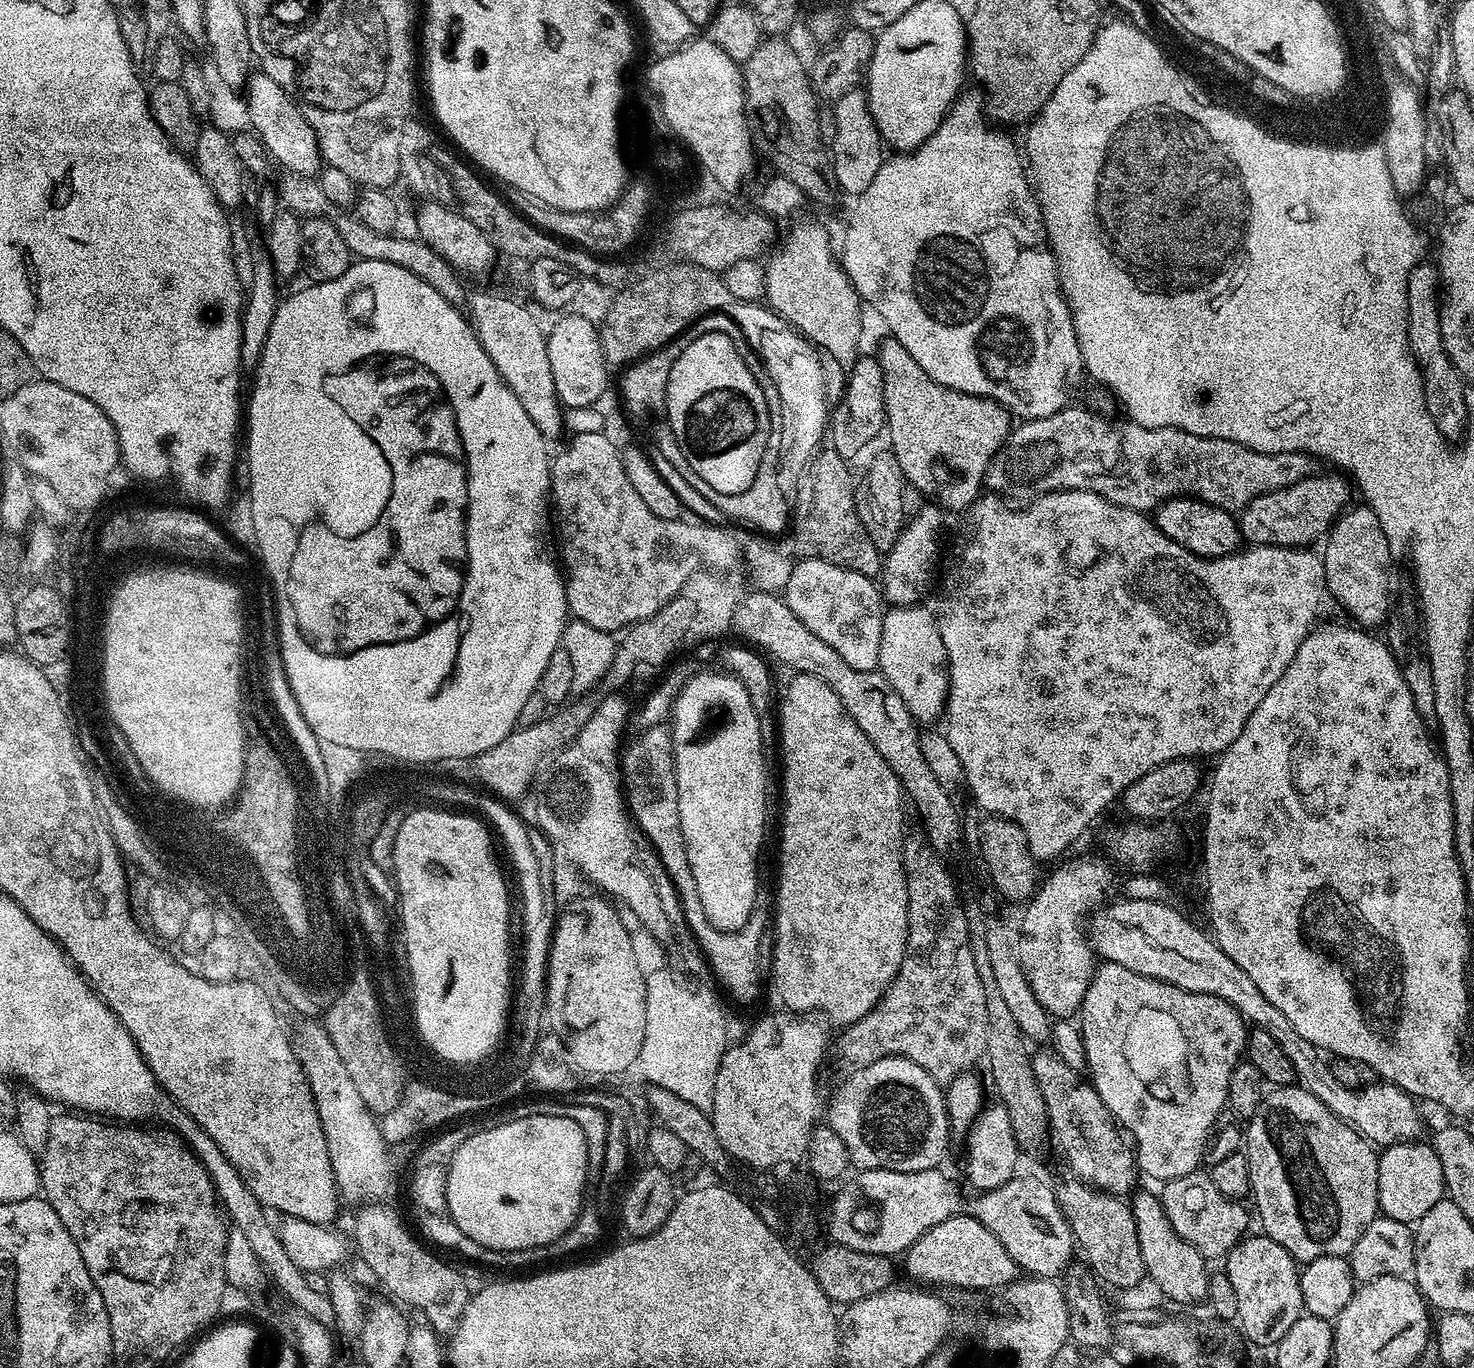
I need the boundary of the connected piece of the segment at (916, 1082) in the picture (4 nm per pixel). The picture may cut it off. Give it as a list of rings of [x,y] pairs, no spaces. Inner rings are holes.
[[[887,1056],[878,1062],[870,1062],[869,1064],[857,1067],[840,1085],[836,1088],[836,1093],[832,1096],[832,1101],[826,1104],[826,1124],[832,1128],[834,1134],[841,1138],[845,1143],[846,1150],[849,1152],[851,1163],[857,1169],[867,1168],[889,1168],[894,1171],[920,1171],[930,1170],[931,1168],[940,1168],[942,1162],[940,1159],[944,1156],[944,1151],[948,1148],[948,1136],[950,1137],[950,1129],[948,1127],[948,1111],[944,1106],[945,1089],[936,1083],[936,1080],[930,1074],[926,1074],[926,1070],[922,1070],[922,1066],[918,1066],[918,1062],[910,1062],[910,1058],[902,1058],[901,1056]],[[876,1099],[884,1100],[880,1105],[872,1104]],[[868,1112],[872,1116],[892,1116],[892,1128],[868,1128]]]

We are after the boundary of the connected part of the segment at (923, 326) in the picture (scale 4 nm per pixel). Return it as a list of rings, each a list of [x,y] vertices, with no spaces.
[[[961,91],[934,134],[930,134],[930,138],[926,138],[926,142],[922,142],[922,146],[912,152],[889,155],[878,174],[874,174],[874,182],[866,186],[861,196],[855,197],[853,204],[856,205],[848,216],[844,249],[841,252],[839,249],[838,260],[861,301],[867,307],[869,304],[884,319],[885,326],[892,331],[889,333],[895,340],[902,342],[906,350],[910,350],[910,358],[914,358],[914,362],[918,362],[918,366],[922,366],[922,370],[926,370],[934,382],[950,390],[990,398],[1001,404],[1013,417],[1020,416],[1016,418],[1021,421],[1037,420],[1069,407],[1068,391],[1072,388],[1072,379],[1084,372],[1084,359],[1074,330],[1072,310],[1060,286],[1060,269],[1056,267],[1056,256],[1048,244],[1040,204],[1030,183],[1021,149],[1017,141],[1015,144],[1004,132],[1007,131],[990,123],[986,115],[986,101],[979,91]]]

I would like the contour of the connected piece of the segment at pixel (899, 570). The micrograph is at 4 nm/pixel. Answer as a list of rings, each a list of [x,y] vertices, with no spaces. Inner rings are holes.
[[[925,503],[925,508],[916,517],[909,519],[901,528],[892,548],[887,549],[882,560],[882,596],[889,605],[919,605],[924,599],[924,591],[932,580],[932,567],[936,564],[936,555],[940,552],[940,515],[941,509],[935,503]]]

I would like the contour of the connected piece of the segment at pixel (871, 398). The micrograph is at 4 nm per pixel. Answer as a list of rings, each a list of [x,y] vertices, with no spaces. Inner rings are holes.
[[[861,355],[847,369],[847,383],[840,397],[840,405],[830,412],[830,446],[846,462],[856,456],[876,435],[886,428],[884,418],[884,391],[882,390],[882,366],[878,366],[875,355]]]

